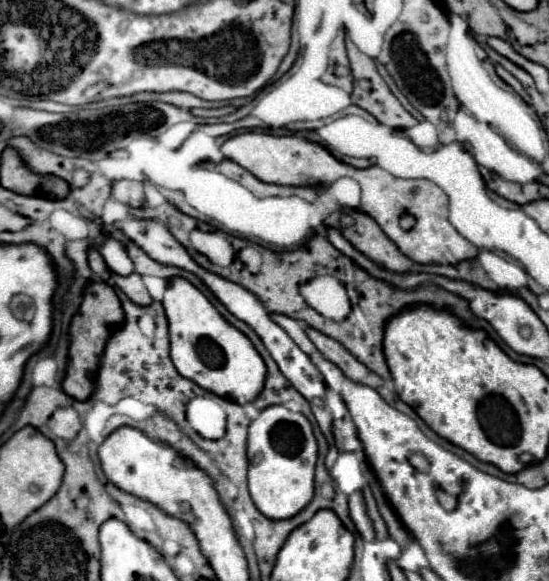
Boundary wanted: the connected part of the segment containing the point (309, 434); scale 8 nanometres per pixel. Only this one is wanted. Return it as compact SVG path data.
M285 405L265 407L257 419L249 425L247 439L247 457L249 457L249 493L257 509L269 519L289 519L299 513L313 499L313 481L315 481L315 463L317 463L317 441L311 429L311 423L303 413L293 413Z

